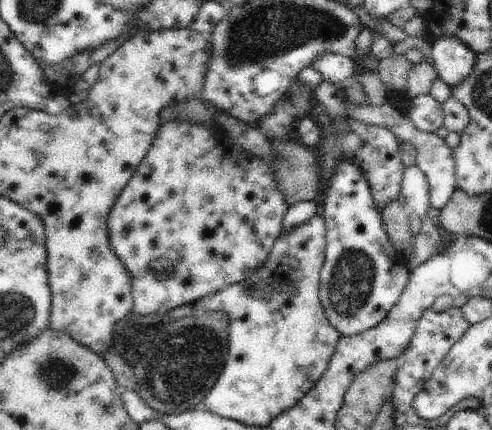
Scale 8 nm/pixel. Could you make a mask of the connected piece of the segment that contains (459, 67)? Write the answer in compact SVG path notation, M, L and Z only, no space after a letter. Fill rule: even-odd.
M448 36L431 44L431 62L442 82L451 90L457 87L471 72L476 56L462 41Z

